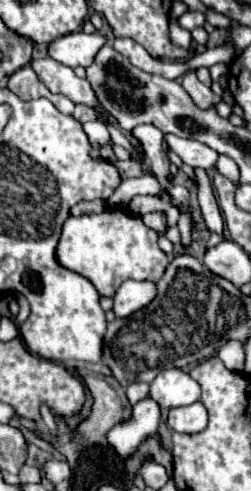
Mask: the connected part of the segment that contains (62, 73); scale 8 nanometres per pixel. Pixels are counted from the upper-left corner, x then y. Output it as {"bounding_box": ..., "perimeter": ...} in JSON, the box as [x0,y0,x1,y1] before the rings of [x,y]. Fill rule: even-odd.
{"bounding_box":[31,59,97,107],"perimeter":[[[35,59],[31,67],[39,73],[39,79],[51,93],[63,93],[73,103],[85,103],[89,107],[97,107],[97,97],[87,79],[81,79],[73,73],[71,67],[57,63],[55,59]]]}

